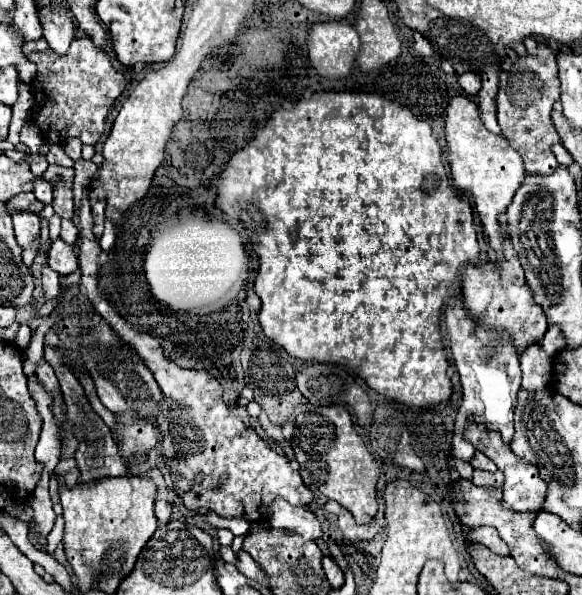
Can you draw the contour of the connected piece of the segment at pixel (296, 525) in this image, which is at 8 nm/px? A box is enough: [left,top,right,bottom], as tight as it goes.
[269,497,321,541]

